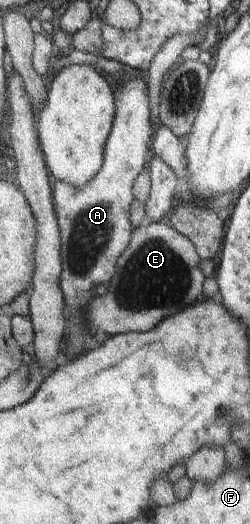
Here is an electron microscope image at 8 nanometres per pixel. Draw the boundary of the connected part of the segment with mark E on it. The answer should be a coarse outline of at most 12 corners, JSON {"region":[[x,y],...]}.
{"region":[[135,227],[108,292],[86,306],[110,337],[203,297],[192,240]]}

